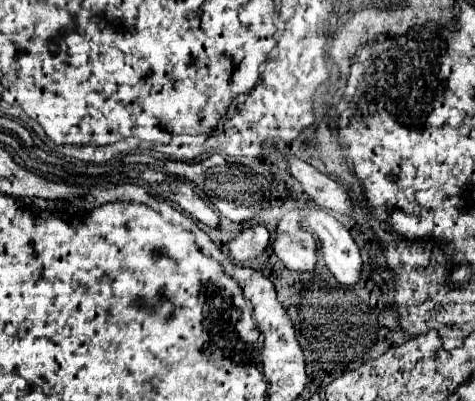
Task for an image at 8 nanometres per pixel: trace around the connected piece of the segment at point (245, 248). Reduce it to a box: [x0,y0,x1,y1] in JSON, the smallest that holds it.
[228,225,270,263]

